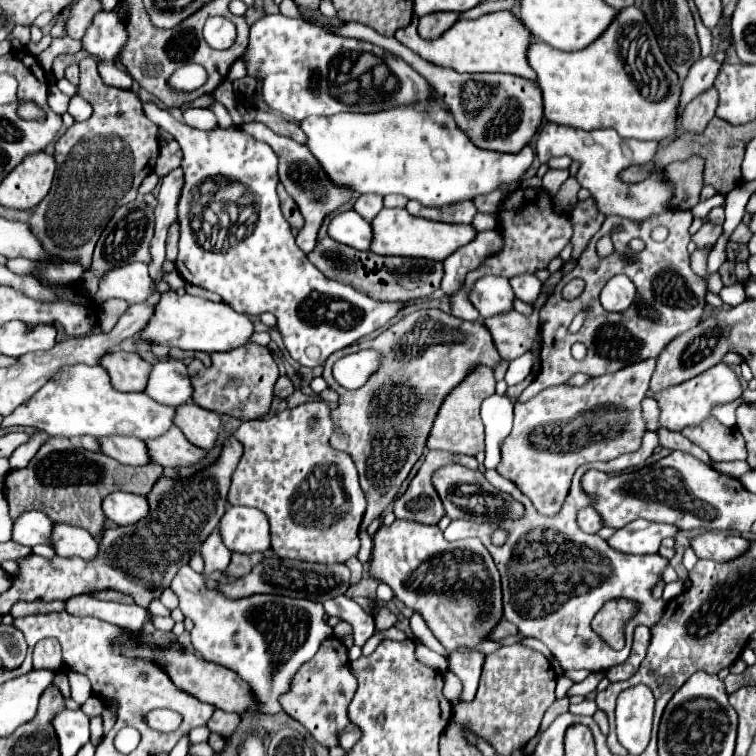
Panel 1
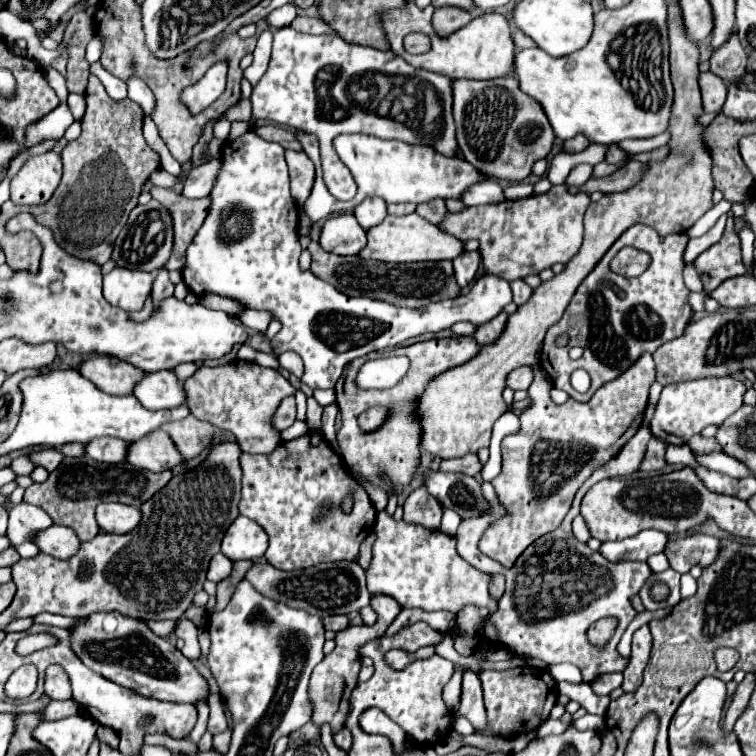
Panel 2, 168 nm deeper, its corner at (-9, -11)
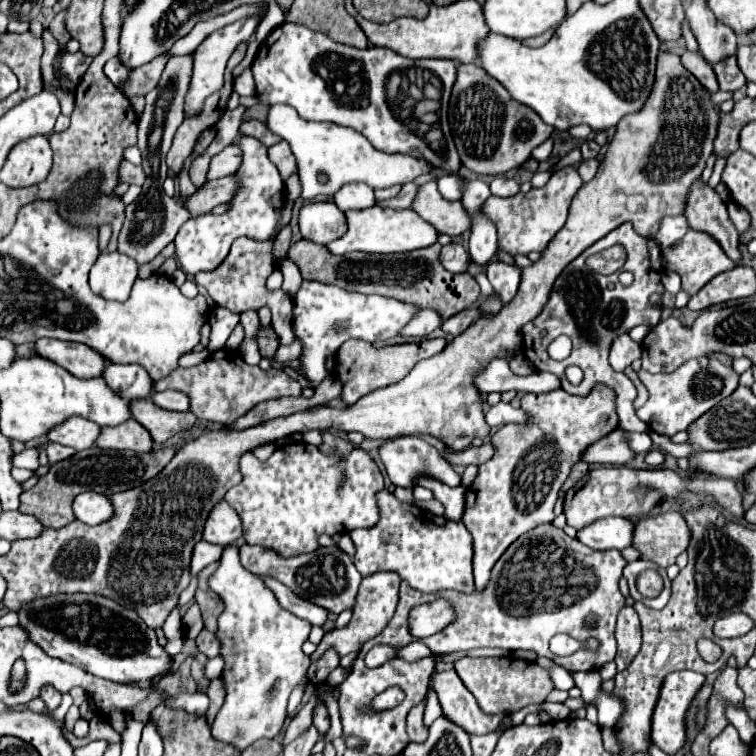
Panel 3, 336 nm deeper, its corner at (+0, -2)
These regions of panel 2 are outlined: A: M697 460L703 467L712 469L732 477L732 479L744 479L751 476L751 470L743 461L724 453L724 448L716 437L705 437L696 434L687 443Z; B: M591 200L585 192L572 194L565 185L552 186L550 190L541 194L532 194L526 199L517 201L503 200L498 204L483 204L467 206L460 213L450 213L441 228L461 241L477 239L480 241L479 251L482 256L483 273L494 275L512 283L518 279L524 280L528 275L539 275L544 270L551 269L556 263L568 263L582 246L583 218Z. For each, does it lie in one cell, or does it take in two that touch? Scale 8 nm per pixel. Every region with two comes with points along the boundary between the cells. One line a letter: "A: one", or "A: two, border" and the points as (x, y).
A: two, border (722, 452), (711, 452), (702, 455), (695, 454)
B: one

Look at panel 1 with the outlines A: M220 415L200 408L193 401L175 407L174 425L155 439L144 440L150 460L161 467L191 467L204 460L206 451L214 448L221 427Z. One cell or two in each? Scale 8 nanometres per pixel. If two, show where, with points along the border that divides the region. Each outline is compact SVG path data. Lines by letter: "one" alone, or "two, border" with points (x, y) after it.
A: two, border (173, 425), (189, 441), (205, 451)

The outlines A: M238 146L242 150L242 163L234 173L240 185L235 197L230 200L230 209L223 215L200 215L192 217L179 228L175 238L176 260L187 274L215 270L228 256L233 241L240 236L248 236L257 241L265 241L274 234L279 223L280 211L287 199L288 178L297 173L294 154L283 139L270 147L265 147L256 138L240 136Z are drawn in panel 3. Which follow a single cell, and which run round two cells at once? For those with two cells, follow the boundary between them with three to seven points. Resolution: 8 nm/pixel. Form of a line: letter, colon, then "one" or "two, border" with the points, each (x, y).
A: two, border (268, 147), (266, 150), (268, 159), (286, 182)

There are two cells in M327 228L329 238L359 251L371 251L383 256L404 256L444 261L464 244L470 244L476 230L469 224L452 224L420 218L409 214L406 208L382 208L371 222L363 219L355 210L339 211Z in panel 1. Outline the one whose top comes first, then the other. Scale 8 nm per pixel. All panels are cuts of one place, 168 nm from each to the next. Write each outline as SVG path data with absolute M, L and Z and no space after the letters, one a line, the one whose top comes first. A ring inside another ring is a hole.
M382 208L371 220L372 241L370 251L383 256L404 256L444 261L464 244L470 244L476 230L469 224L452 224L420 218L409 214L406 208Z
M355 210L339 211L330 221L327 228L329 238L359 251L370 251L371 223L363 219Z

